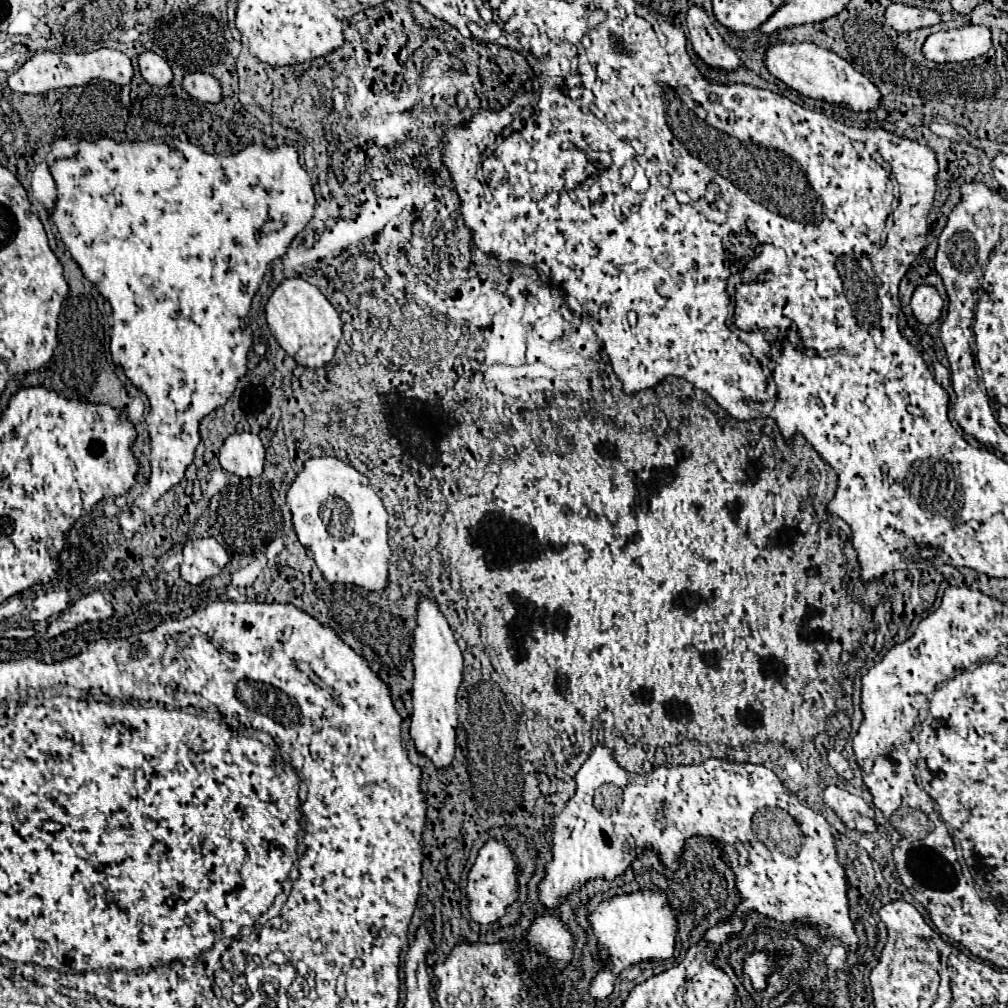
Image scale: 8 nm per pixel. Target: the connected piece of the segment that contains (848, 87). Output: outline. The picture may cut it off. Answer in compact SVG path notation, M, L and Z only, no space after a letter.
M814 43L772 45L766 53L766 67L774 77L778 77L788 87L796 89L798 93L806 97L822 99L822 101L828 101L832 105L838 105L856 113L868 113L882 107L882 93L870 79L858 73L848 61L844 61L836 53L824 47L818 47Z

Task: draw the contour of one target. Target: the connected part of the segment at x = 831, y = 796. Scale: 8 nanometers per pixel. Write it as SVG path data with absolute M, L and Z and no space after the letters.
M828 785L824 789L824 803L844 821L848 829L856 829L860 833L876 831L874 809L862 797L856 797L836 785Z

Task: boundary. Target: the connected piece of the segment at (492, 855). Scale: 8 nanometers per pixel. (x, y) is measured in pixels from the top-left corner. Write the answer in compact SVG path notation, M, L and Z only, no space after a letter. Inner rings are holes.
M488 841L470 869L468 875L468 897L470 897L470 915L476 923L488 925L498 921L504 913L506 907L510 907L516 901L516 863L512 859L512 851L506 845L500 845L498 841Z

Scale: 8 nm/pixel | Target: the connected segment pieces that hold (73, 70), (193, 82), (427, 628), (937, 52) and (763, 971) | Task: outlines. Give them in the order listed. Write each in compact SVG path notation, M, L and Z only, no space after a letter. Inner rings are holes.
M98 49L92 53L52 53L38 51L32 59L28 59L18 71L8 77L8 85L12 91L22 95L40 95L46 91L54 91L58 87L80 87L88 85L94 79L104 79L116 85L128 85L132 81L134 69L130 59L116 49Z
M190 73L184 77L184 89L198 101L204 103L220 103L222 101L222 87L220 83L206 73Z
M422 597L416 615L418 627L414 633L414 689L412 689L412 723L410 737L416 751L428 757L438 771L446 771L452 765L456 749L457 693L462 683L462 653L454 641L454 635L438 611L436 603Z
M968 25L950 31L932 33L924 45L922 55L934 63L958 63L976 59L992 47L992 35L984 25Z
M752 953L750 957L746 957L744 971L746 971L746 975L752 979L754 989L756 989L756 991L762 991L762 989L766 987L766 983L768 983L766 979L768 979L768 973L770 973L766 953Z

